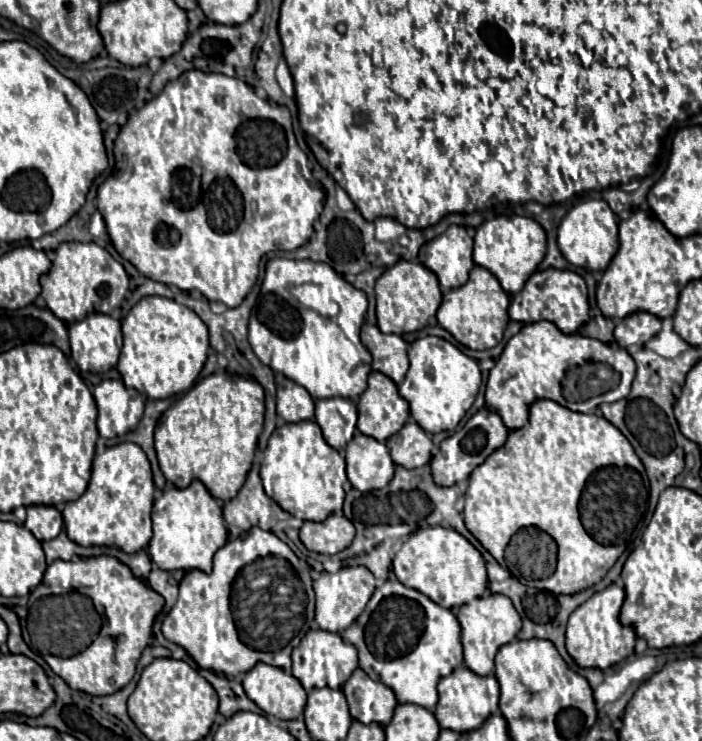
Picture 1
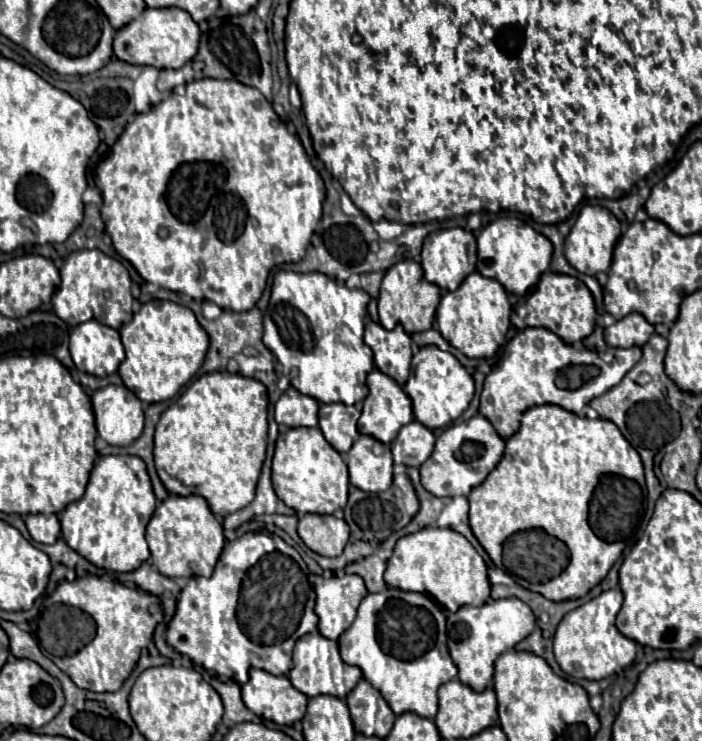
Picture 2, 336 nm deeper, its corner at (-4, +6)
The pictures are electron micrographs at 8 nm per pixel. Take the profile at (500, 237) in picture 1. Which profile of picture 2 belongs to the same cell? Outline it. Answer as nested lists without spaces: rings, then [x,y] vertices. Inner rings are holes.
[[[502,217],[492,221],[488,227],[482,229],[478,235],[478,263],[476,271],[484,277],[496,279],[502,287],[512,295],[524,295],[530,287],[534,287],[540,275],[548,269],[552,259],[552,243],[514,217]]]

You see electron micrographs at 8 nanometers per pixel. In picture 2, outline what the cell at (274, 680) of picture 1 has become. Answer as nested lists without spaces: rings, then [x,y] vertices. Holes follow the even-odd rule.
[[[252,669],[248,683],[242,685],[242,701],[254,715],[258,715],[266,721],[272,721],[276,725],[292,725],[304,717],[308,697],[304,693],[296,691],[292,687],[292,683],[288,681],[288,677],[284,677],[284,675],[274,677],[272,673],[266,673],[262,669]]]

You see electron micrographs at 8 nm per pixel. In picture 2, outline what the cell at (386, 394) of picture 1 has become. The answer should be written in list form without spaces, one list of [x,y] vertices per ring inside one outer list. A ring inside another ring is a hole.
[[[374,369],[368,375],[368,397],[364,399],[364,407],[362,407],[362,415],[358,419],[358,431],[362,435],[370,435],[380,443],[390,443],[394,441],[394,437],[398,435],[398,429],[402,429],[402,425],[408,425],[414,417],[412,417],[412,401],[410,397],[402,391],[402,387],[392,379],[386,377],[384,373],[380,373],[378,369]]]

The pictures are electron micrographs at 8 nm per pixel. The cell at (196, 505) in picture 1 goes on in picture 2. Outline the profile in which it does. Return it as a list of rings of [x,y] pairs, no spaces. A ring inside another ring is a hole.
[[[170,495],[164,499],[148,527],[146,527],[146,541],[152,553],[152,565],[166,577],[192,577],[192,575],[202,575],[210,577],[214,571],[214,565],[222,553],[222,547],[226,543],[222,525],[216,521],[212,515],[208,503],[204,497],[198,495]],[[196,565],[196,567],[192,567]]]

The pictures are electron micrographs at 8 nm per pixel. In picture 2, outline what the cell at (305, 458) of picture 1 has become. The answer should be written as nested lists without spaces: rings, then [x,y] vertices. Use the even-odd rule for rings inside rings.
[[[296,427],[282,433],[276,441],[272,459],[272,481],[278,497],[296,513],[330,515],[348,501],[349,473],[340,453],[322,437],[316,427]]]

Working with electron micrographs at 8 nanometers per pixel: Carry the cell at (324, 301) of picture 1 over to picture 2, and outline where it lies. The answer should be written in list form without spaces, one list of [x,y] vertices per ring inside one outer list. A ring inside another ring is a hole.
[[[278,271],[272,283],[272,297],[264,317],[264,345],[276,355],[282,365],[282,373],[290,377],[294,389],[302,395],[308,395],[320,403],[344,403],[356,405],[362,403],[368,395],[366,377],[374,369],[372,351],[362,341],[364,333],[364,317],[370,297],[366,291],[354,289],[350,291],[344,285],[338,285],[334,279],[322,273],[294,273],[294,271]]]

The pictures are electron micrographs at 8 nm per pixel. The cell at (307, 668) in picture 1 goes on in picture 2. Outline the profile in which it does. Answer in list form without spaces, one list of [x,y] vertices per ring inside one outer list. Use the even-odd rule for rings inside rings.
[[[318,631],[308,633],[306,637],[300,637],[296,641],[292,659],[294,659],[294,669],[288,673],[288,679],[306,697],[334,695],[334,697],[340,697],[344,701],[346,695],[360,681],[360,669],[352,667],[352,665],[346,665],[340,659],[338,642],[322,637]]]

